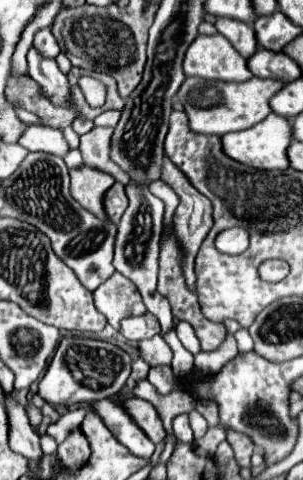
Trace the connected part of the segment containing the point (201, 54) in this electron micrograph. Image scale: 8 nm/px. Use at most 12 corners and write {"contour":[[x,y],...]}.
{"contour":[[222,34],[196,36],[186,76],[224,82],[252,78]]}

